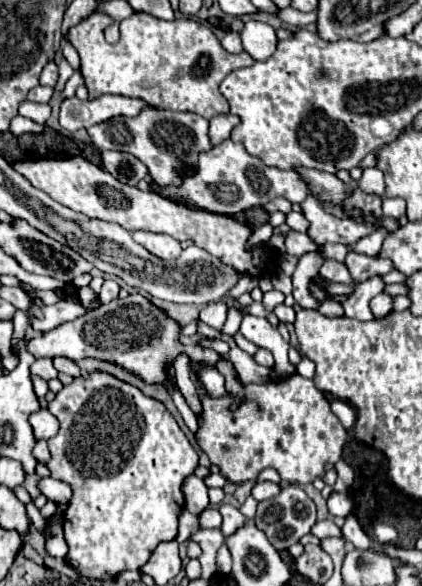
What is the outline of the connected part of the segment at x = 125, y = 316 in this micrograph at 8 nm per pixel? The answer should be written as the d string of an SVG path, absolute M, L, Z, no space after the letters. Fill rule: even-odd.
M135 293L125 297L125 301L115 299L107 305L99 305L97 309L87 311L83 317L71 323L63 323L53 331L41 333L39 337L25 341L25 345L27 345L27 351L35 357L61 355L71 361L79 361L83 357L115 361L121 367L143 377L147 383L159 383L159 385L165 383L165 361L173 361L179 351L187 351L189 359L209 365L209 369L201 373L201 381L211 397L221 397L225 393L223 377L213 369L213 363L217 361L219 353L211 349L201 349L197 345L185 347L177 341L177 337L179 337L179 325L173 319L169 319L161 309L153 307L143 295Z

